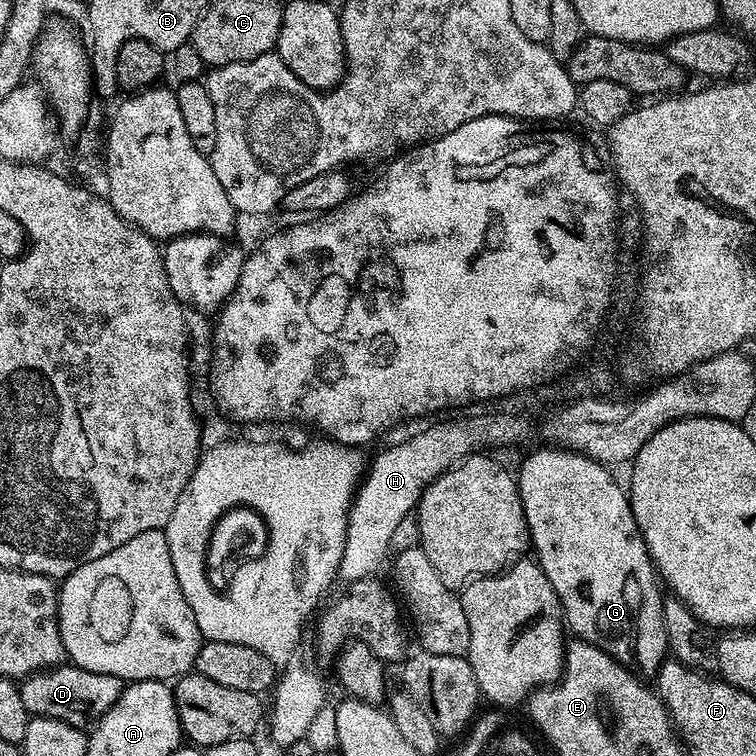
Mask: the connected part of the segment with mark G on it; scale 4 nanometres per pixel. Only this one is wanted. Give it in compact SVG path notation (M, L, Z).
M559 446L543 447L530 453L521 462L518 487L528 523L530 544L534 552L536 548L535 559L546 578L550 578L554 594L558 594L567 631L575 639L598 646L641 677L655 677L669 655L664 625L665 597L660 596L658 573L652 567L648 547L638 530L638 522L634 522L629 493L620 489L619 482L608 473L611 471L597 460Z

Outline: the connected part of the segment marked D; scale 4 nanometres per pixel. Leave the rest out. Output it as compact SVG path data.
M71 662L61 663L55 668L46 668L19 681L22 703L29 717L45 716L58 718L75 728L91 729L118 702L126 687L125 681L114 674L98 674L94 670L80 668Z

